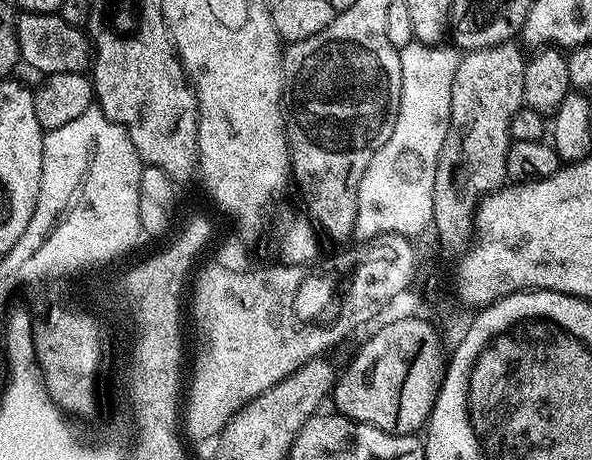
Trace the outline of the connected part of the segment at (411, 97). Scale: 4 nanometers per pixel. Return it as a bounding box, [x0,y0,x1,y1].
[352,40,461,242]

